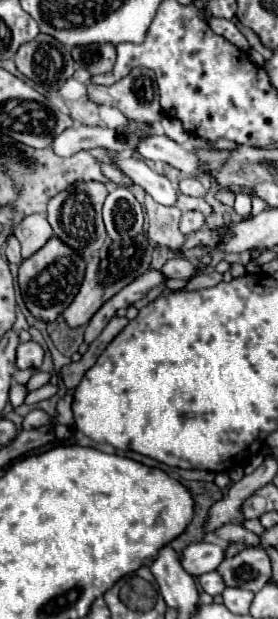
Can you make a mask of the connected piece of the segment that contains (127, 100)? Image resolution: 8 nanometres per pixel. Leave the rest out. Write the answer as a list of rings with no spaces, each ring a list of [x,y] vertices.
[[[134,68],[126,78],[112,86],[86,82],[88,100],[118,108],[126,118],[136,122],[158,122],[162,108],[158,104],[156,76],[148,68]]]

